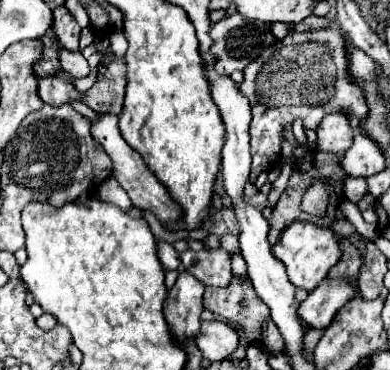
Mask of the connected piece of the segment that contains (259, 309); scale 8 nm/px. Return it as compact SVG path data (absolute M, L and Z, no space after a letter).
M233 278L227 288L205 288L203 308L233 324L241 324L247 340L261 340L261 324L269 318L269 306L257 298L249 280Z

